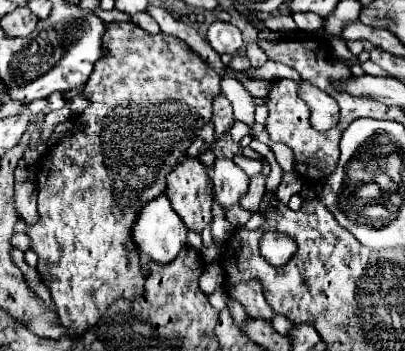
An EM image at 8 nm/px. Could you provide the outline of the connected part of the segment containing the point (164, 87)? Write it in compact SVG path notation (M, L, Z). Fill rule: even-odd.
M112 22L112 24L106 24L102 42L104 42L104 54L102 54L102 58L96 60L92 76L88 78L84 90L80 92L86 100L90 100L88 108L80 116L76 116L76 120L74 120L76 126L70 130L70 136L58 140L58 144L50 152L42 154L42 158L38 160L36 188L38 188L38 214L40 214L40 218L34 226L26 228L26 234L32 240L30 248L38 254L38 272L42 276L42 282L52 292L54 308L58 312L60 324L64 324L72 334L84 334L88 328L92 328L106 314L110 304L116 302L118 298L124 298L124 300L138 300L140 298L142 286L144 286L144 272L142 272L142 266L140 266L140 250L132 240L132 226L136 224L136 218L138 218L142 206L166 192L168 172L176 166L176 162L186 158L186 150L196 140L196 132L210 120L212 100L222 94L222 88L220 88L222 76L216 70L212 70L180 38L166 36L166 34L152 36L146 30L142 30L140 26L136 26L134 22Z

